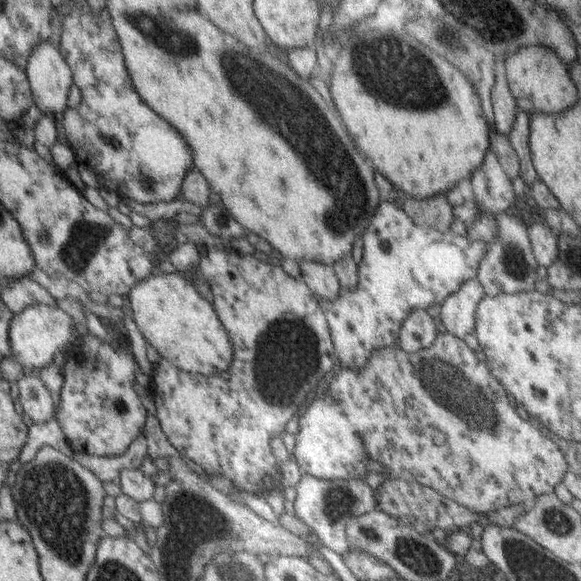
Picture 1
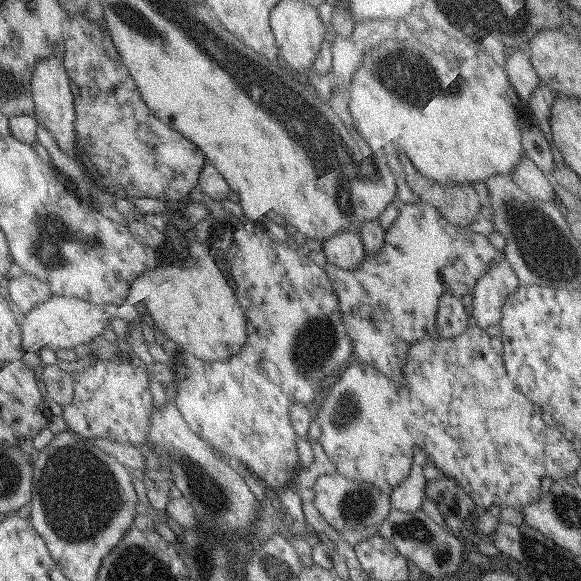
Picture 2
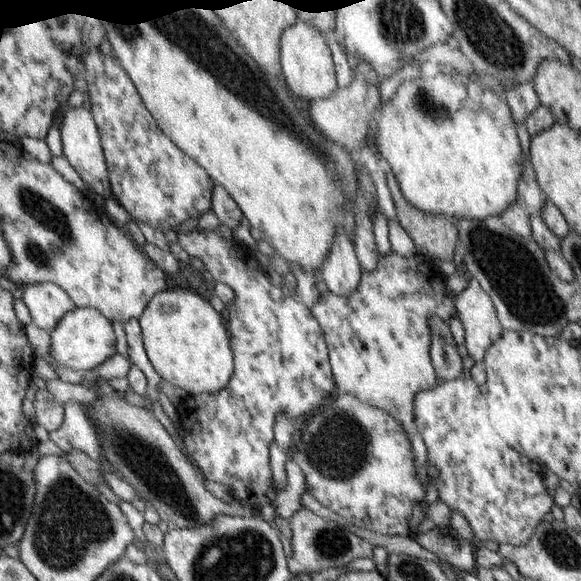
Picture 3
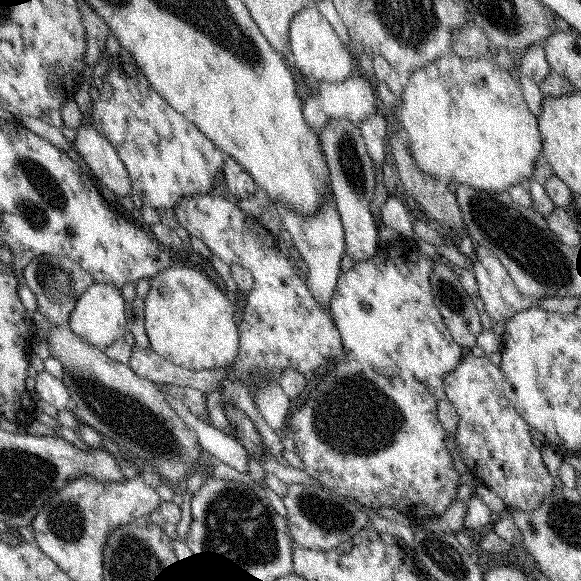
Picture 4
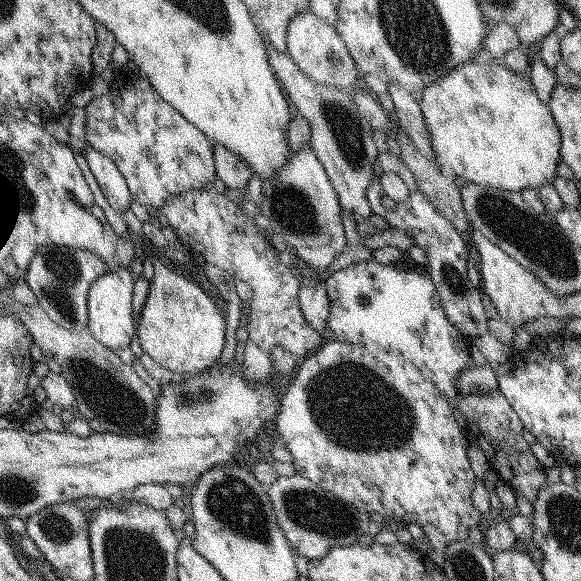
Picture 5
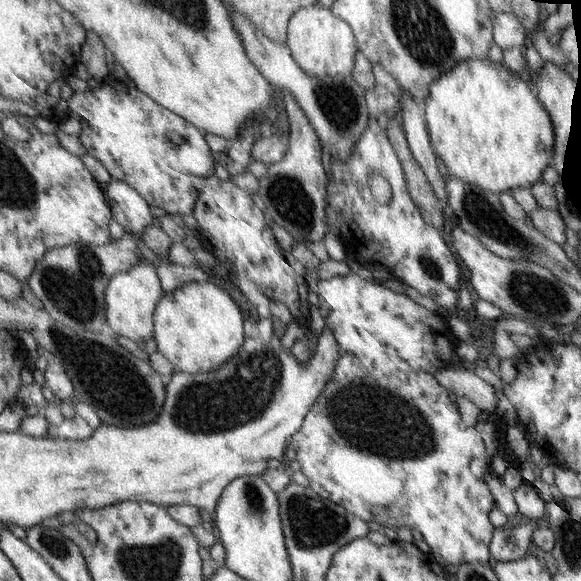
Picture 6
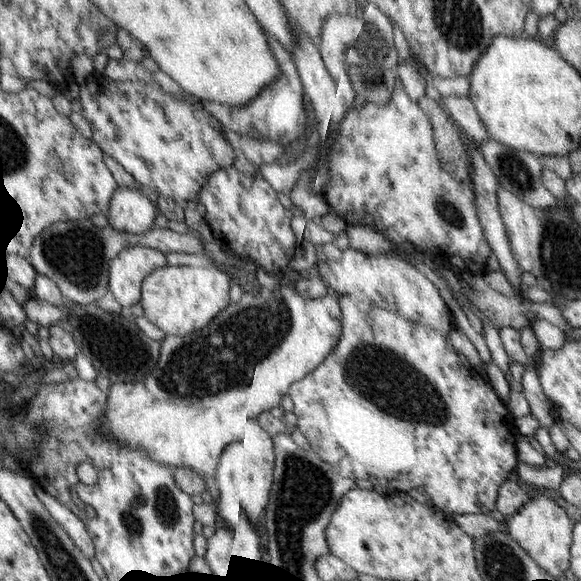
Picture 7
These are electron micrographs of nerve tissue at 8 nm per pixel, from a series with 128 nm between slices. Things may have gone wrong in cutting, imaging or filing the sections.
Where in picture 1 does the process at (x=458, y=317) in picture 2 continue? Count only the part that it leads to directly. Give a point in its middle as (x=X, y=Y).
(x=419, y=332)

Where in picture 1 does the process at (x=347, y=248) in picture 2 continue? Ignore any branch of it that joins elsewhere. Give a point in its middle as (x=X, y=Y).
(x=322, y=279)

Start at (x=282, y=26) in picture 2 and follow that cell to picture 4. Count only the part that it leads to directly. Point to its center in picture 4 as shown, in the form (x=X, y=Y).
(x=318, y=52)

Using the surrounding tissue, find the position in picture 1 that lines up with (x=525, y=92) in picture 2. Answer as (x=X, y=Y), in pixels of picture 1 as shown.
(x=507, y=102)

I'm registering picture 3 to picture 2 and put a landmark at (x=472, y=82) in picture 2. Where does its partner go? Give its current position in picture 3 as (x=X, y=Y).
(x=463, y=116)

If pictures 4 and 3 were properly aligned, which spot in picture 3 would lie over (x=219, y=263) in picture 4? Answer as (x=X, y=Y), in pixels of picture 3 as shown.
(x=212, y=287)

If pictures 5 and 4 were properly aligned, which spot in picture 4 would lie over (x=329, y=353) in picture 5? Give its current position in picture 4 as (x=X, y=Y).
(x=337, y=363)

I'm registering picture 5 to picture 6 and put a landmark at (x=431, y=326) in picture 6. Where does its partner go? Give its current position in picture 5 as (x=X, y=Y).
(x=445, y=325)

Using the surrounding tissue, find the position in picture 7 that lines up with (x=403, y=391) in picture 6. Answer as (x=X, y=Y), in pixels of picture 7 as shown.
(x=407, y=351)

